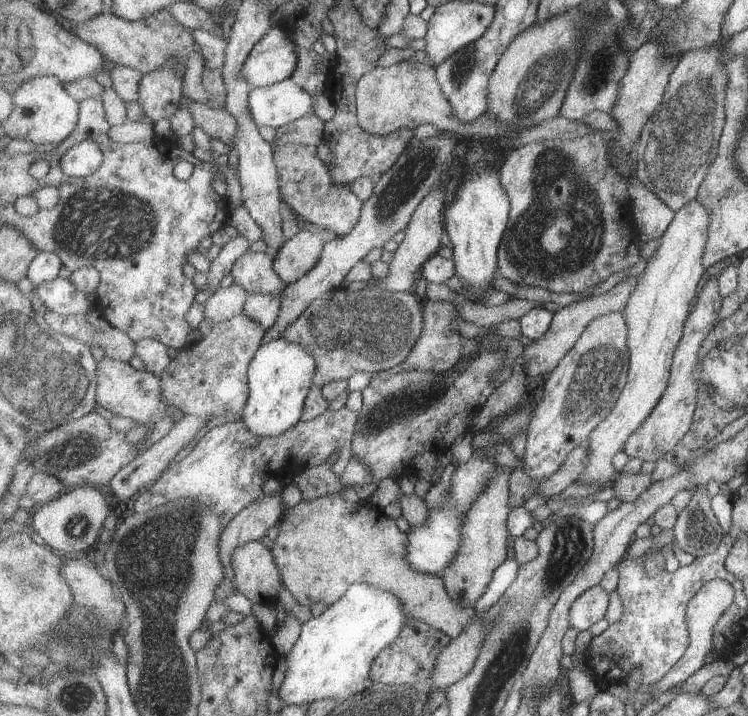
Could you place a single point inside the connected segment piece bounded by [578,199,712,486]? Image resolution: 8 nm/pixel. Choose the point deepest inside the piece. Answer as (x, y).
(665, 296)

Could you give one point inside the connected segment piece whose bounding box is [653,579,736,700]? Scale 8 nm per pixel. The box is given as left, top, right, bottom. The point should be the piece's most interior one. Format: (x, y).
(707, 606)

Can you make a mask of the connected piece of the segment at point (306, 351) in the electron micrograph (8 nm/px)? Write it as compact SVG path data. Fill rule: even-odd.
M284 338L261 345L249 365L248 404L242 421L249 430L260 437L280 437L297 426L304 417L305 401L314 385L317 361L312 349L302 343L292 343Z

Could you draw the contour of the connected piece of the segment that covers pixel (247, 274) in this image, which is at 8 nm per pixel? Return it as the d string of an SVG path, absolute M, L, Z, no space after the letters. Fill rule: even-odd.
M266 250L249 251L233 266L234 284L245 287L252 294L282 296L288 284L275 272L274 257Z

